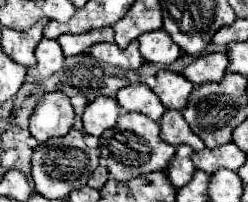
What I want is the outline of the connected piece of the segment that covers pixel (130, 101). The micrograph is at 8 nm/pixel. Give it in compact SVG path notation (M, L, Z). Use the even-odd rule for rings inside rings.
M142 82L122 88L116 98L126 112L142 112L152 120L160 120L164 114L164 106L158 102L158 96Z

